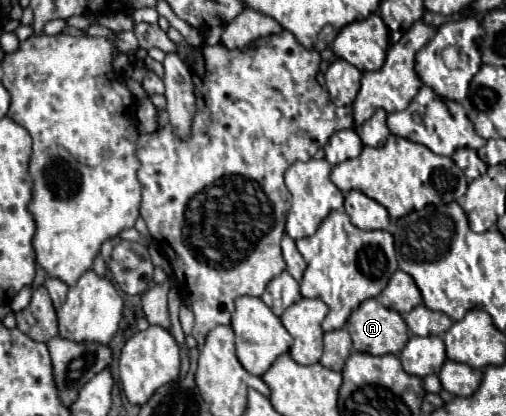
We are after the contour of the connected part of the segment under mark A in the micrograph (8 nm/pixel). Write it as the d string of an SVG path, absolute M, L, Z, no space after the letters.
M366 299L346 323L354 341L354 351L370 355L398 355L408 341L408 325L394 309L386 309L376 299Z

